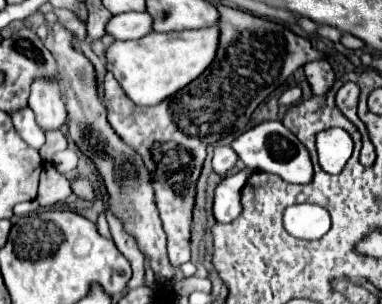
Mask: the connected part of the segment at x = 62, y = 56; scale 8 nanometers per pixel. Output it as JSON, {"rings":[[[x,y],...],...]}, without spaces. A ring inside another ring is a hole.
{"rings":[[[50,24],[48,38],[44,40],[52,56],[56,58],[58,72],[62,78],[62,86],[66,90],[66,110],[68,110],[68,128],[70,138],[78,144],[78,148],[96,164],[98,172],[104,178],[104,184],[110,194],[110,210],[122,220],[128,234],[132,234],[138,242],[142,254],[150,260],[150,266],[156,274],[156,280],[162,284],[176,284],[182,280],[180,268],[170,266],[166,254],[166,234],[154,204],[154,190],[150,182],[150,172],[144,168],[140,154],[136,154],[130,146],[120,142],[116,132],[110,128],[106,120],[106,108],[98,98],[96,92],[96,78],[90,60],[72,46],[72,32],[66,30],[62,24]]]}

